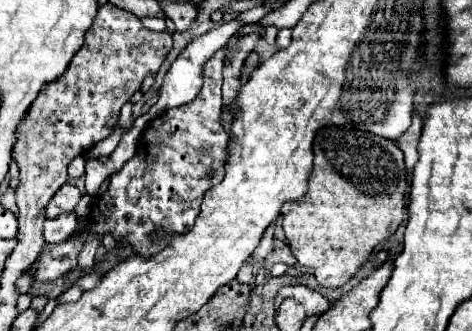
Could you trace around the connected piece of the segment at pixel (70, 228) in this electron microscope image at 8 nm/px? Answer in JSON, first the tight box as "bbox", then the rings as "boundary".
{"bbox":[44,212,78,244],"boundary":[[[74,212],[60,214],[54,220],[46,220],[46,224],[44,224],[44,238],[46,238],[46,242],[58,244],[58,242],[68,240],[74,234],[74,230],[76,230],[76,220],[78,218],[76,218]]]}

